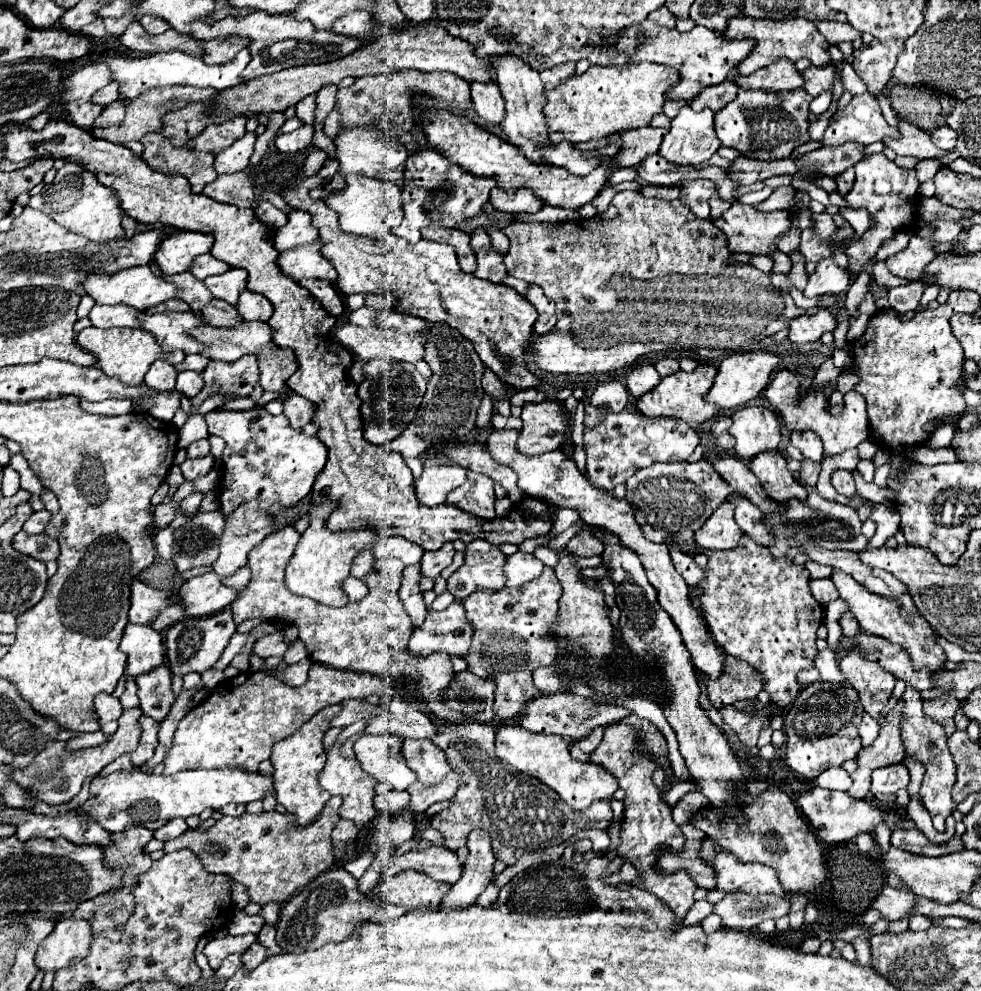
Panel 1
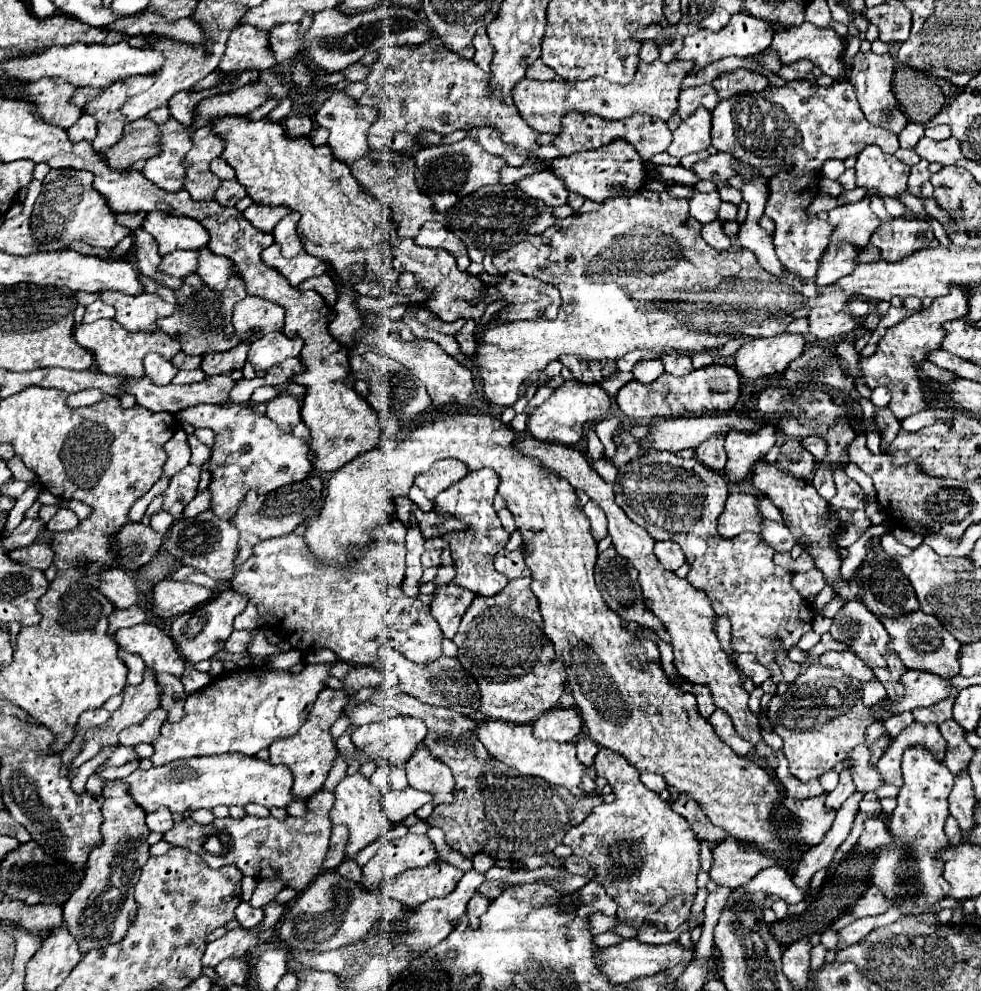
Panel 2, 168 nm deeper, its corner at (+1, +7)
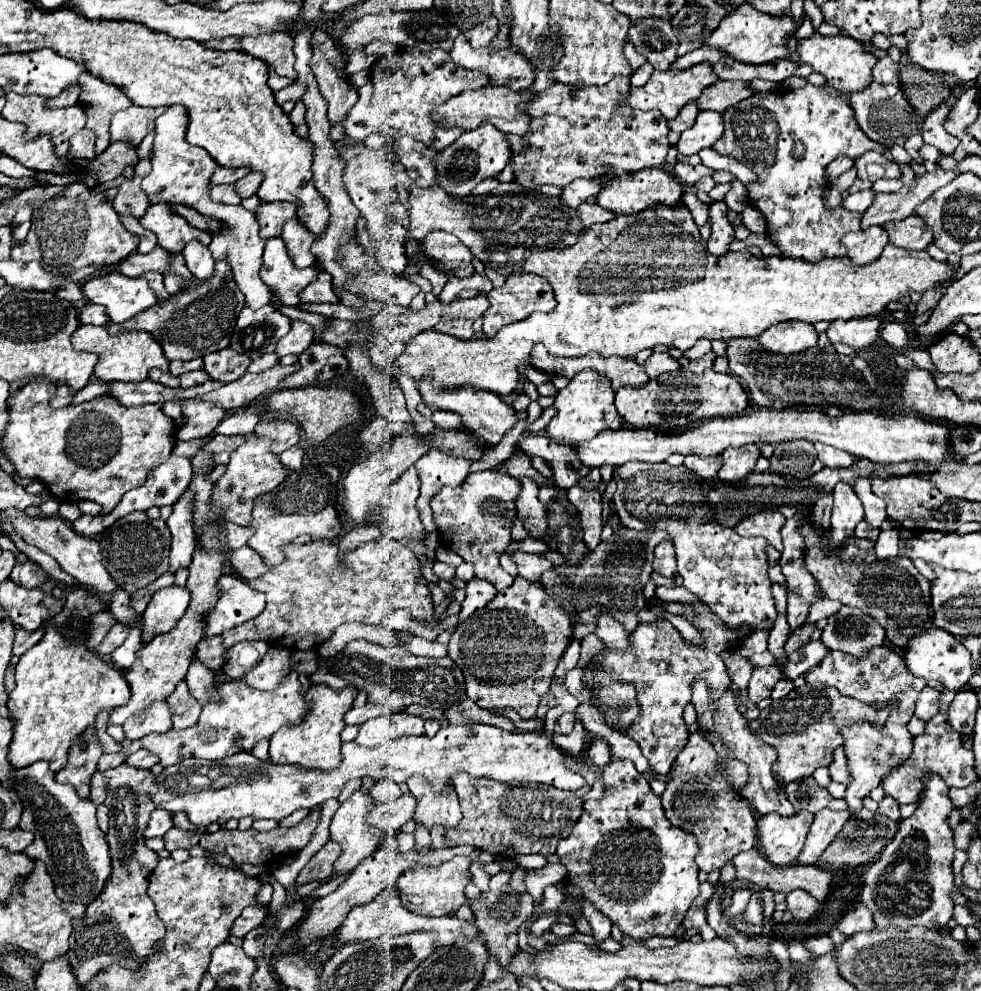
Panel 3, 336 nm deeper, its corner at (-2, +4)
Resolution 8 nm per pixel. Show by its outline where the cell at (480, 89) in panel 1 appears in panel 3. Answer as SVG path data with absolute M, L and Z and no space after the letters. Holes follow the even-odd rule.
M494 16L474 24L474 28L470 28L470 32L466 32L466 38L470 40L470 44L474 48L489 46L490 42L498 34L498 21Z

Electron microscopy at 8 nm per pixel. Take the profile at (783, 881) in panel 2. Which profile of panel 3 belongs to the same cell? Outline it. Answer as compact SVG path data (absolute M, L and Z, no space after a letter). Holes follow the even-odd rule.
M794 890L786 896L786 906L792 912L796 922L810 922L814 920L820 910L822 904L818 900L814 900L814 896L810 896L806 890Z

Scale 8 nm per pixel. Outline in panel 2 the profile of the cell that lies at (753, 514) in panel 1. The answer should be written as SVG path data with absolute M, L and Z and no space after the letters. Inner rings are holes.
M763 519L761 525L761 539L765 545L771 545L775 551L789 551L795 545L795 539L791 537L787 525L777 521L767 521L767 519Z

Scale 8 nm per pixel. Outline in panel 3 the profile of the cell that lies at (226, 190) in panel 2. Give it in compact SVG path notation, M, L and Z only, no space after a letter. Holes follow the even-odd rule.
M250 172L248 176L244 176L242 180L236 182L236 190L242 198L248 198L248 196L256 194L260 184L262 184L262 174L260 172Z

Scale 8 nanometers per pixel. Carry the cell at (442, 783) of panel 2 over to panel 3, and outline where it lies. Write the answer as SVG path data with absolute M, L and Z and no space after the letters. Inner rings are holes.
M412 776L408 780L408 788L416 798L416 810L414 810L416 824L422 824L424 828L432 830L436 826L454 828L460 822L462 812L458 796L452 790L436 794L434 788L422 776Z

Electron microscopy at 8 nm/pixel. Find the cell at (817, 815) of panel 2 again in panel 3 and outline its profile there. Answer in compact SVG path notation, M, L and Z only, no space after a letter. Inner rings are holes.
M798 812L790 818L766 814L758 818L758 846L766 860L778 866L790 866L802 852L812 824L810 812Z

